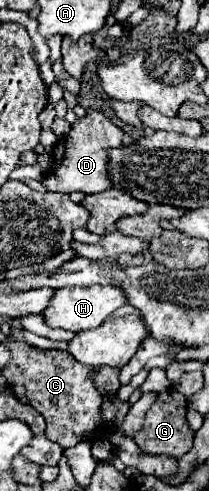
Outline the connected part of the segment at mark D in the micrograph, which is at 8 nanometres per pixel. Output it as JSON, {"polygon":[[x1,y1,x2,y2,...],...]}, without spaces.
{"polygon":[[89,109,85,117,77,119,71,125,71,131,67,137,63,137,55,149,53,149,53,167,47,171,47,175,41,179,47,191,59,191,59,193,101,193,107,191,111,185,111,179,107,175,107,149,121,147,125,141,125,133,113,125,101,111]]}

